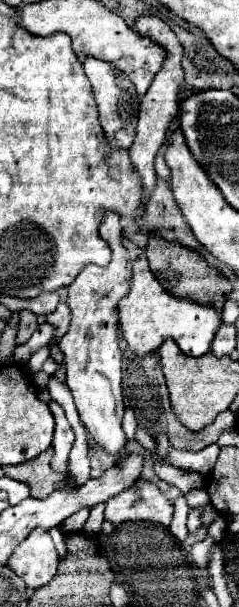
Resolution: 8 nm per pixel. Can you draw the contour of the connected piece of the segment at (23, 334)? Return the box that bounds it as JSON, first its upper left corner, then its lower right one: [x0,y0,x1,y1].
[16,311,38,345]

